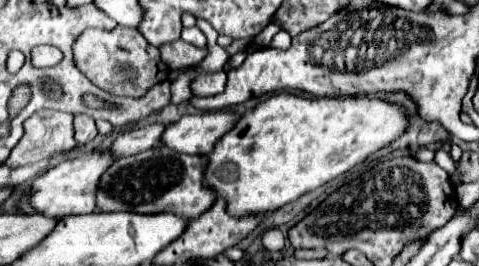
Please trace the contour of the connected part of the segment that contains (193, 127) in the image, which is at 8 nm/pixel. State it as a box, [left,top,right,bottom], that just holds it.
[161,112,239,154]

